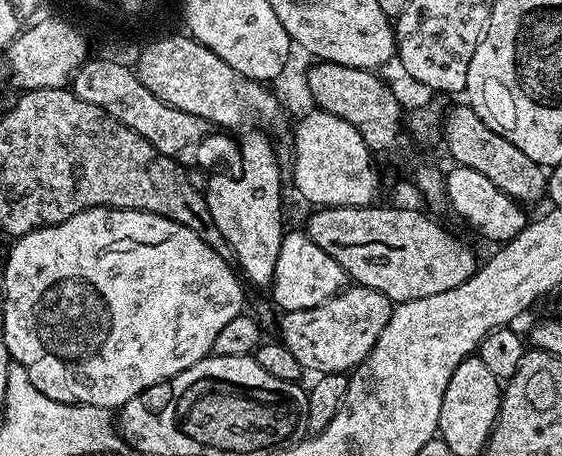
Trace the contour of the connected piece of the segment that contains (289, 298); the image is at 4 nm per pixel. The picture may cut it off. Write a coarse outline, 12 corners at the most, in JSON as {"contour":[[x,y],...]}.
{"contour":[[308,231],[282,235],[271,300],[317,308],[346,284]]}

